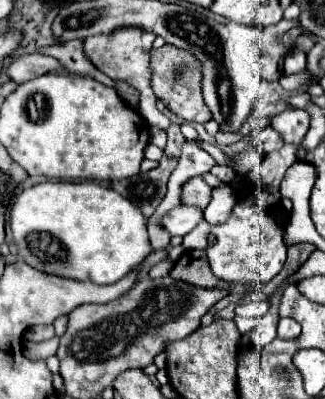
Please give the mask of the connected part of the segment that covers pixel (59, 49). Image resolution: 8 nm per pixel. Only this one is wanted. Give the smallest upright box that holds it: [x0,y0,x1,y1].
[39,41,111,85]

